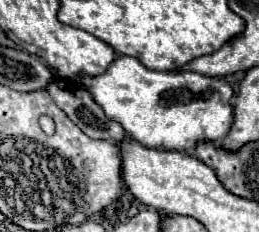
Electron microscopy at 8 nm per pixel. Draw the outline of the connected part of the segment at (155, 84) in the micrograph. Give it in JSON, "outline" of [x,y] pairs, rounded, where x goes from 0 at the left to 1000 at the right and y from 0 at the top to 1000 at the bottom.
{"outline":[[[448,241],[425,293],[378,328],[309,319],[309,362],[347,397],[355,431],[402,474],[402,491],[456,526],[494,586],[564,638],[649,647],[649,655],[726,655],[772,612],[842,612],[873,586],[896,543],[896,379],[857,336],[811,336],[757,310],[602,310],[556,293],[510,241]]]}

